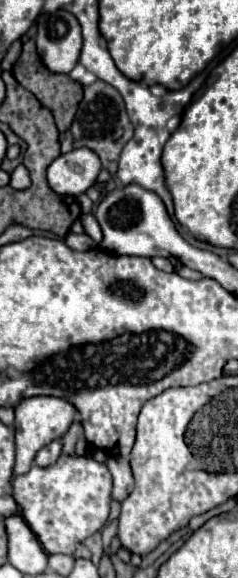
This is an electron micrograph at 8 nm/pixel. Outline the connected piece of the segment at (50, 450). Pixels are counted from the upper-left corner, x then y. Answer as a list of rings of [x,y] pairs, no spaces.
[[[55,439],[55,441],[51,441],[49,445],[45,445],[45,447],[37,453],[37,457],[35,457],[35,465],[39,465],[39,467],[53,465],[53,463],[57,461],[59,455],[61,455],[61,441]]]

